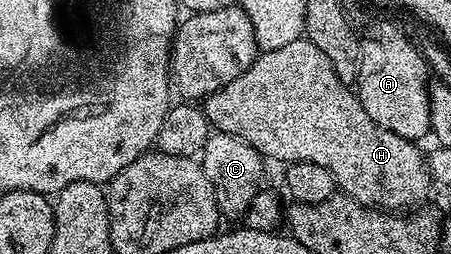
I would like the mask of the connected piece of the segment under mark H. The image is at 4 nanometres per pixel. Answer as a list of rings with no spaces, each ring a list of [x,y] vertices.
[[[304,36],[292,40],[292,44],[288,44],[284,48],[261,51],[256,61],[244,73],[236,76],[236,80],[232,80],[227,86],[220,88],[215,94],[210,94],[204,99],[204,109],[206,111],[206,119],[217,133],[231,134],[248,144],[252,144],[252,148],[256,148],[256,152],[266,160],[275,158],[276,161],[282,162],[281,164],[292,162],[320,164],[320,168],[328,168],[328,172],[332,172],[335,187],[345,197],[354,198],[365,206],[373,206],[376,210],[387,212],[406,212],[411,208],[421,207],[425,203],[422,201],[430,194],[432,179],[430,171],[426,168],[426,158],[424,154],[418,151],[418,148],[420,148],[419,143],[410,142],[404,136],[396,136],[396,132],[388,132],[388,128],[380,128],[380,124],[376,124],[376,120],[372,120],[372,116],[368,116],[368,112],[364,112],[364,104],[360,104],[357,93],[351,87],[345,86],[340,80],[340,76],[336,76],[336,68],[332,68],[331,62],[328,61],[328,56],[324,56],[324,52],[320,52],[320,48],[316,48],[316,44],[312,44]]]

